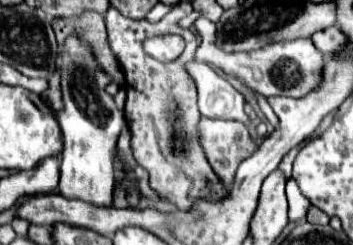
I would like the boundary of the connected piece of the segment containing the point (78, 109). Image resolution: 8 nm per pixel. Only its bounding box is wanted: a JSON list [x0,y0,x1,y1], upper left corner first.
[57,37,125,207]

